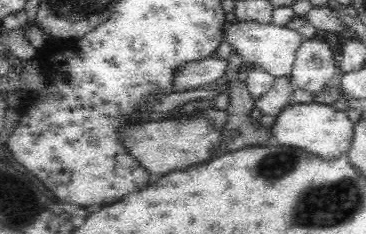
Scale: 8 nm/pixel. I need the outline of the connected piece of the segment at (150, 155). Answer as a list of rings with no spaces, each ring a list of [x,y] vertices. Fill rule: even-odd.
[[[197,110],[197,118],[191,122],[169,122],[169,118],[147,121],[147,124],[135,124],[127,126],[121,132],[121,140],[125,141],[125,147],[139,164],[143,165],[151,174],[167,174],[173,170],[189,168],[197,162],[203,162],[209,158],[211,150],[217,150],[225,144],[225,136],[215,132],[213,123],[203,118]]]

